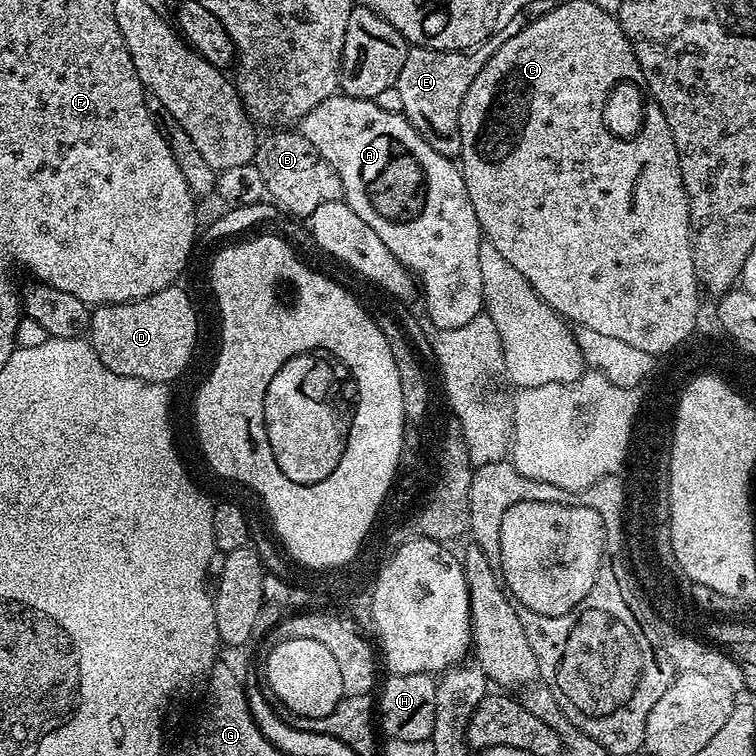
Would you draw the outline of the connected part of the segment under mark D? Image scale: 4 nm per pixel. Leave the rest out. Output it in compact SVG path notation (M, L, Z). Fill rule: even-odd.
M180 286L163 288L158 290L158 294L150 294L141 300L131 300L128 304L101 304L90 316L90 343L101 362L110 370L114 370L114 374L122 374L139 380L148 380L151 384L168 384L173 382L172 380L178 379L183 374L184 367L192 360L192 350L196 346L196 308L192 305L191 298L180 289Z

